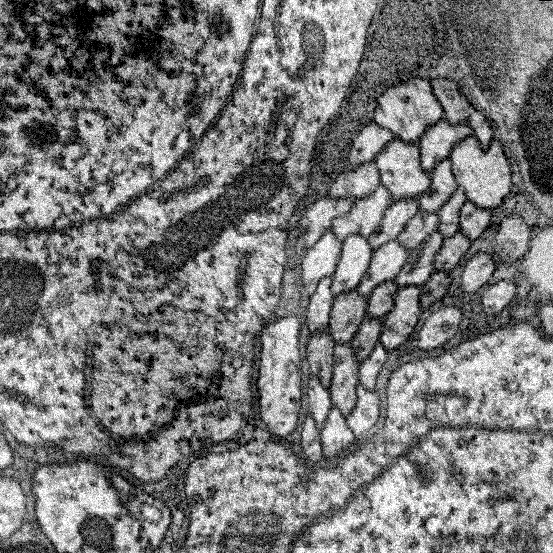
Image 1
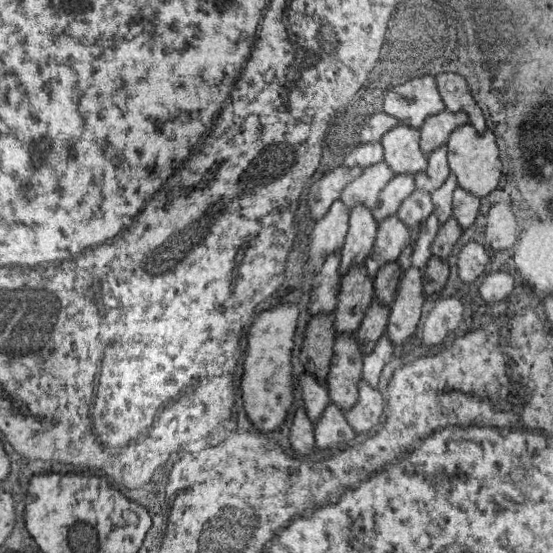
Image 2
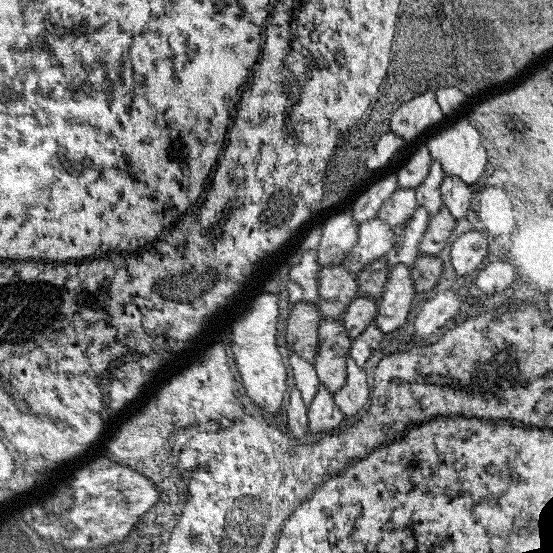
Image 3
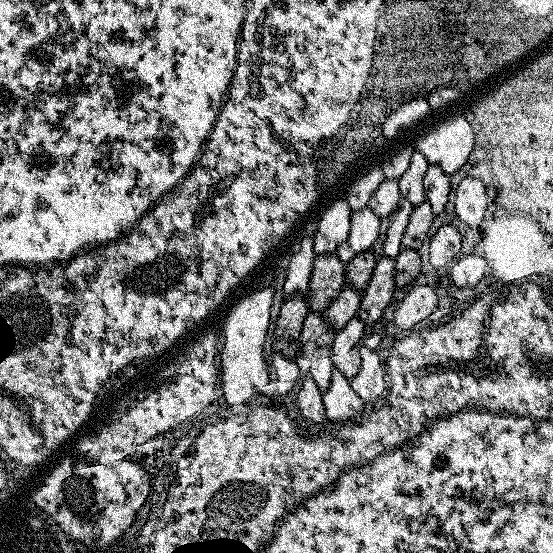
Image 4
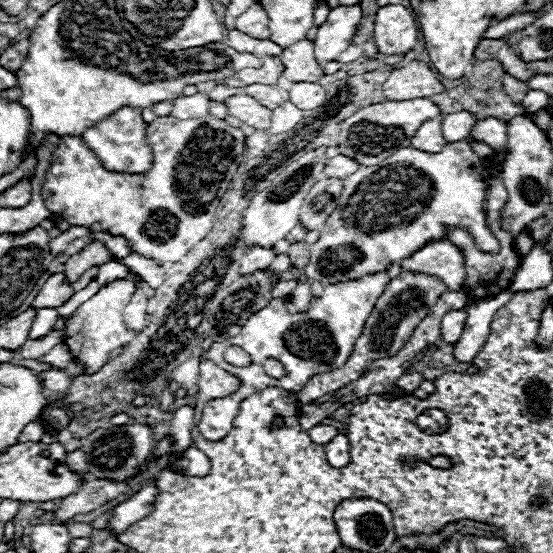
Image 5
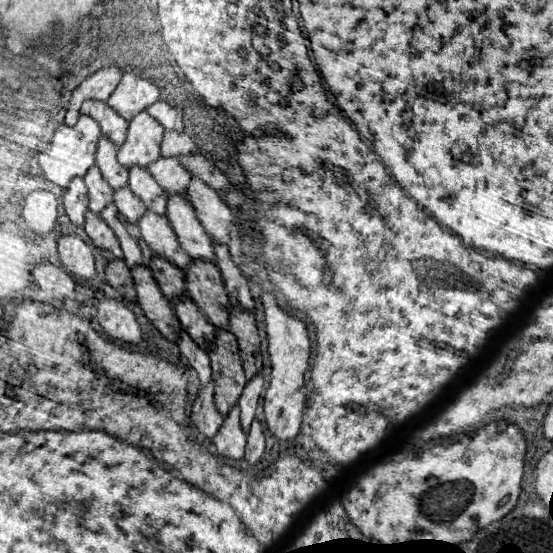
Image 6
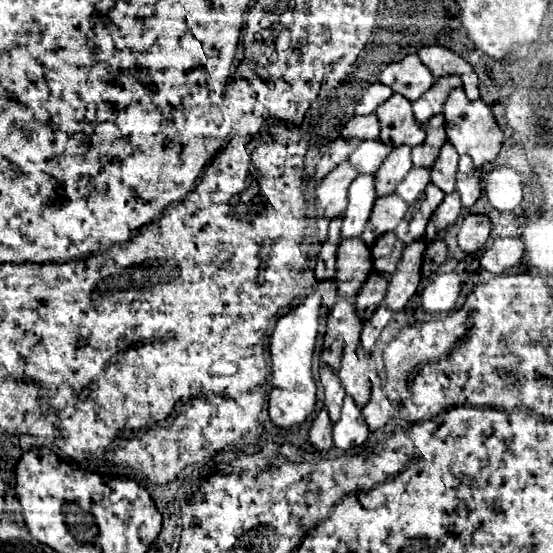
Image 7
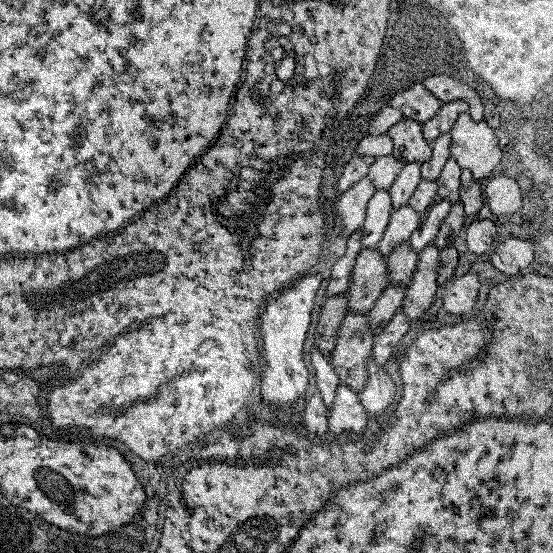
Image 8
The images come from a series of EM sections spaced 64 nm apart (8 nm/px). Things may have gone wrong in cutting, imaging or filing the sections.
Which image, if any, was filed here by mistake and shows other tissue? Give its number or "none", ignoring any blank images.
5

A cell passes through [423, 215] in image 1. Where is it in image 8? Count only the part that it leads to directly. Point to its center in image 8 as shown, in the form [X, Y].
[426, 191]

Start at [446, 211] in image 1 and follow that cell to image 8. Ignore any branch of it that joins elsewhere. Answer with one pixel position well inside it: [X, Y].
[449, 183]

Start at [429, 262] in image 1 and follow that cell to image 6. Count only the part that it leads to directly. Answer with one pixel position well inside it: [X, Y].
[135, 252]

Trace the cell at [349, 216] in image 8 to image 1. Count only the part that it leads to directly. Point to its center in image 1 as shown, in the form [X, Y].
[322, 259]

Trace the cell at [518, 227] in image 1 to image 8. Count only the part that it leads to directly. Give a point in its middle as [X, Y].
[503, 192]

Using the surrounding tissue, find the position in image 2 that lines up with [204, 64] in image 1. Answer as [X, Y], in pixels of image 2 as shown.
[209, 40]

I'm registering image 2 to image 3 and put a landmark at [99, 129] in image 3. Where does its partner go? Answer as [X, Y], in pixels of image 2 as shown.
[83, 114]

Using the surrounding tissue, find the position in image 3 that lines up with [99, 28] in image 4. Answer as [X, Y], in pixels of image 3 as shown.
[99, 21]

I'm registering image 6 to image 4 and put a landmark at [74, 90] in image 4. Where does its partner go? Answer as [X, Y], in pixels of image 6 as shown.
[497, 91]

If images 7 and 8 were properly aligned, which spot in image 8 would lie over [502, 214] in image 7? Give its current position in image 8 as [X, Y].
[502, 223]

